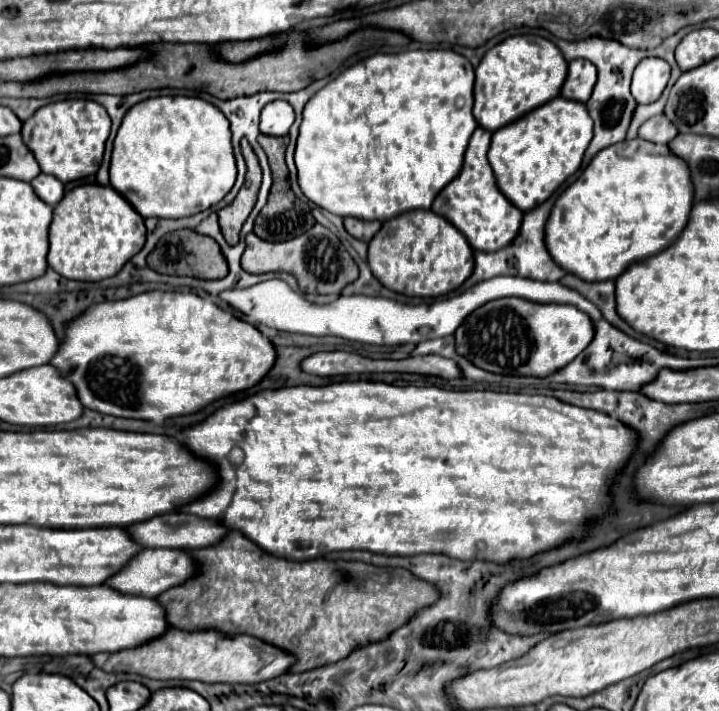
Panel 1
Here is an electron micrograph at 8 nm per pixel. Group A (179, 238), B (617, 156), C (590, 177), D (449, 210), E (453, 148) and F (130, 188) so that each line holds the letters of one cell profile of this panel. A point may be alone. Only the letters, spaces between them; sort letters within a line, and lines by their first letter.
A
B C
D
E
F

